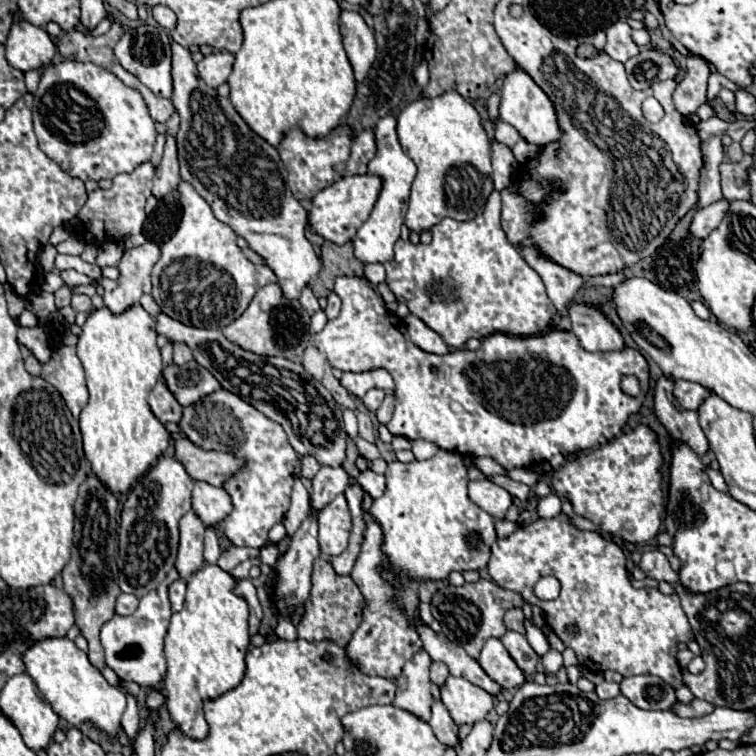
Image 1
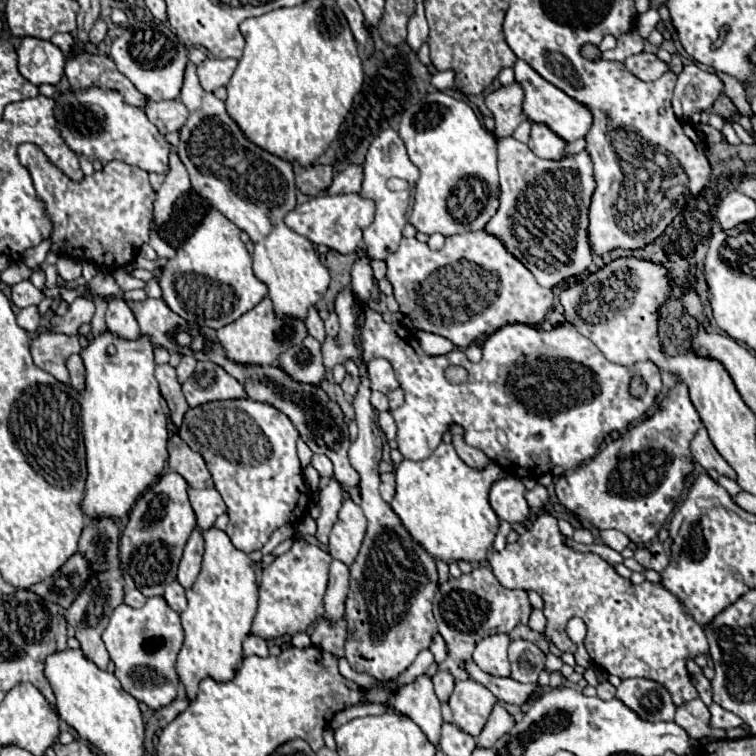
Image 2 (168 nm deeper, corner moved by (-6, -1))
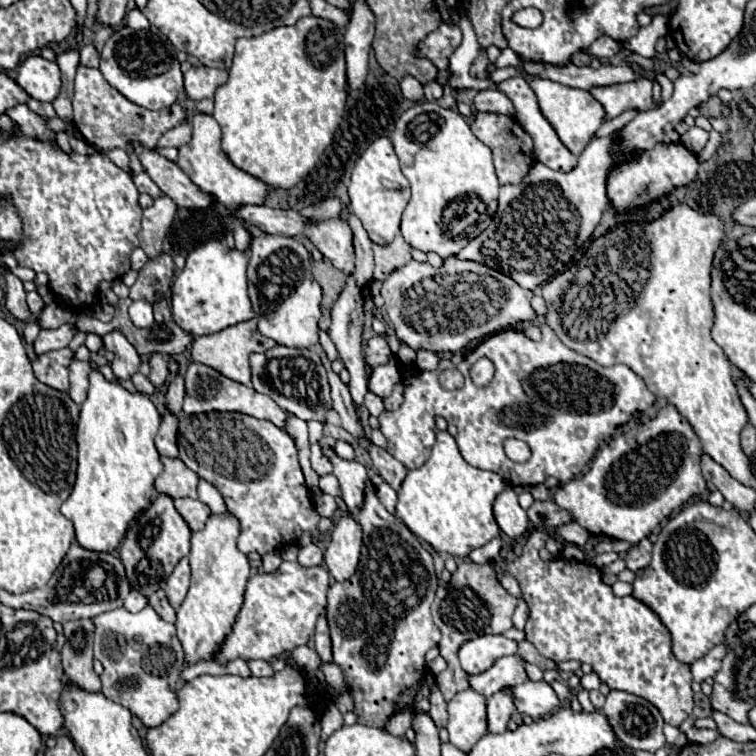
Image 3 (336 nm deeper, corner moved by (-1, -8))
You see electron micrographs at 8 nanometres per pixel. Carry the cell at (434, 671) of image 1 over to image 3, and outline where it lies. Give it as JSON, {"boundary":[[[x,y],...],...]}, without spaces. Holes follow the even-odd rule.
{"boundary":[[[433,689],[429,701],[431,701],[431,709],[429,709],[431,719],[435,721],[437,727],[445,727],[447,725],[447,701],[443,699],[443,693],[439,689]]]}

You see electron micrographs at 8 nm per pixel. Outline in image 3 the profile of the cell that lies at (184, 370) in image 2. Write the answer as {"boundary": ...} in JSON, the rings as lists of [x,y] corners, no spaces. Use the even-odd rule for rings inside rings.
{"boundary":[[[175,375],[167,387],[167,409],[175,415],[181,415],[181,405],[185,397],[185,381],[183,375]]]}

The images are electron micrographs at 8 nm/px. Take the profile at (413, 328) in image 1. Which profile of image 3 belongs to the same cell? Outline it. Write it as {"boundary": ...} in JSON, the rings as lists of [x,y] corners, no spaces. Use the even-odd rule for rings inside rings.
{"boundary":[[[419,349],[415,363],[417,363],[419,369],[429,369],[429,371],[433,371],[433,369],[437,369],[437,365],[439,365],[439,357],[437,357],[437,353],[433,353],[433,351]]]}

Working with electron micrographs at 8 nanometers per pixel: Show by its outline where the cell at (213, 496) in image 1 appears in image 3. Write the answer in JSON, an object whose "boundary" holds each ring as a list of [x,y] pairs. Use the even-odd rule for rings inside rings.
{"boundary":[[[175,499],[175,507],[181,513],[181,517],[187,521],[191,531],[201,531],[205,527],[205,521],[211,517],[211,509],[197,501],[197,499]]]}

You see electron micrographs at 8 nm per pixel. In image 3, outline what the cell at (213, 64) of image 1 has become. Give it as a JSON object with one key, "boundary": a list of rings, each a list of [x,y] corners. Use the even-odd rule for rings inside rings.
{"boundary":[[[191,67],[185,75],[185,91],[193,101],[201,101],[205,97],[213,99],[217,87],[225,85],[229,73],[225,69],[211,69],[211,67]]]}

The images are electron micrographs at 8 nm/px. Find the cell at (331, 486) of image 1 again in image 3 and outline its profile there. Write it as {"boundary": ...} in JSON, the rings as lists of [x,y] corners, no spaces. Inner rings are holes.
{"boundary":[[[315,543],[305,545],[299,551],[299,563],[305,565],[305,567],[317,567],[317,565],[323,563],[323,557],[321,555],[323,555],[323,551],[319,549],[319,545],[315,545]]]}

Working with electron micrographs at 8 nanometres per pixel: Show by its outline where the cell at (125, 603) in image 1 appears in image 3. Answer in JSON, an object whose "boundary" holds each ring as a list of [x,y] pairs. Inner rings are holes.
{"boundary":[[[131,591],[129,597],[127,597],[125,603],[123,603],[123,607],[125,607],[127,611],[131,611],[131,613],[141,611],[145,605],[147,605],[147,597],[143,597],[143,595],[137,593],[137,591]]]}

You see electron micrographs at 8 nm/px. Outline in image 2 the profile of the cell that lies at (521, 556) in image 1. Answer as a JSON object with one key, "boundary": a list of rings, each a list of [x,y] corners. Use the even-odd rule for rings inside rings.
{"boundary":[[[540,514],[526,530],[524,536],[520,536],[514,544],[506,544],[502,552],[492,552],[488,556],[488,562],[494,570],[494,576],[504,588],[532,588],[542,596],[544,600],[542,612],[546,616],[546,628],[542,636],[548,642],[552,642],[560,652],[572,652],[572,654],[576,652],[576,644],[566,634],[566,624],[570,618],[580,616],[588,630],[584,638],[584,646],[596,666],[600,666],[608,674],[618,676],[620,680],[626,680],[626,678],[654,680],[670,692],[672,702],[676,706],[682,706],[684,702],[698,698],[698,692],[686,670],[686,662],[690,658],[696,658],[698,654],[708,654],[708,640],[702,628],[686,614],[678,598],[674,598],[660,584],[642,582],[634,586],[630,580],[618,576],[616,570],[600,556],[592,552],[580,554],[570,550],[564,544],[564,536],[560,534],[556,518],[552,514]]]}

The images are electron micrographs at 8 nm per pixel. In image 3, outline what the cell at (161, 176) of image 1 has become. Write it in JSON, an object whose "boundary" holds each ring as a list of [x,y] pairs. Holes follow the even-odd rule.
{"boundary":[[[165,195],[157,197],[155,203],[143,211],[143,227],[139,231],[139,241],[141,249],[147,253],[149,259],[157,259],[161,255],[161,245],[175,217],[175,211],[177,205],[173,205],[173,201]]]}

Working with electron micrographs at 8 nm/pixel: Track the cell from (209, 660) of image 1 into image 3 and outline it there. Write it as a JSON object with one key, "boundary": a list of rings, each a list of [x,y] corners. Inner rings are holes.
{"boundary":[[[211,515],[205,529],[191,537],[191,587],[177,611],[177,637],[185,651],[185,663],[195,665],[199,661],[211,661],[217,657],[217,649],[229,637],[233,621],[241,611],[245,585],[249,581],[249,559],[237,549],[239,523],[233,515]]]}

